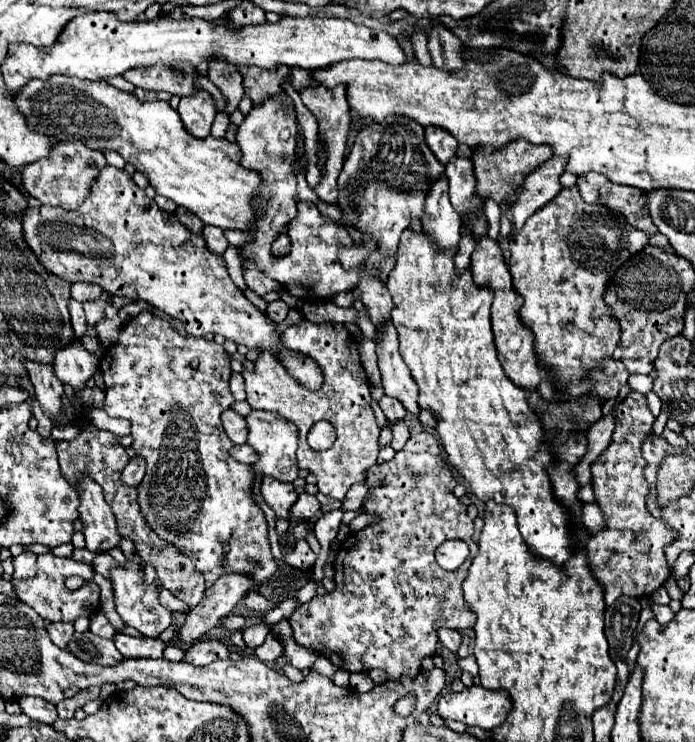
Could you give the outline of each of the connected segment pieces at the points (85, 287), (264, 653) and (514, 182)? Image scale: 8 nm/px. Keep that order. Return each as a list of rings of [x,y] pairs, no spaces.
[[[71,284],[71,298],[77,300],[77,302],[93,302],[101,296],[101,288],[99,284]]]
[[[269,634],[269,640],[263,642],[259,648],[255,648],[255,654],[257,654],[259,660],[273,664],[283,654],[283,646],[281,646],[281,642],[273,634]]]
[[[515,140],[507,144],[507,148],[497,148],[491,146],[480,147],[473,152],[473,164],[475,164],[475,178],[477,178],[477,190],[479,196],[487,198],[491,196],[497,204],[505,200],[505,196],[511,196],[519,184],[523,184],[523,176],[527,172],[539,168],[539,164],[547,162],[551,158],[551,148],[543,148],[537,144],[527,144],[527,140]]]

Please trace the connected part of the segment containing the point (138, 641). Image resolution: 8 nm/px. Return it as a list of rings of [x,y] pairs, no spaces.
[[[125,634],[115,636],[115,646],[125,658],[161,658],[167,642],[159,638],[131,638]]]

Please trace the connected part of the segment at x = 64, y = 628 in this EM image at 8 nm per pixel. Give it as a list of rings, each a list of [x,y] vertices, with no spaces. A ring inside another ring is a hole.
[[[49,622],[47,632],[49,632],[53,644],[57,644],[59,648],[67,650],[67,642],[71,640],[75,628],[73,628],[73,622]]]

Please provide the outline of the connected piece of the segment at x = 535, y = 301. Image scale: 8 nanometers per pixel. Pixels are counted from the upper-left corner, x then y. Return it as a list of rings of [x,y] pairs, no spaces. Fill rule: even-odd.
[[[573,186],[563,188],[551,204],[539,208],[519,232],[513,228],[511,236],[509,272],[515,292],[525,300],[519,318],[533,332],[539,368],[549,370],[551,384],[561,394],[561,400],[577,400],[583,396],[597,396],[599,400],[615,398],[619,388],[627,382],[629,372],[623,362],[613,360],[613,350],[619,346],[619,322],[611,316],[611,308],[603,304],[603,292],[615,270],[649,244],[647,234],[627,224],[627,220],[623,220],[619,212],[611,212],[611,208],[585,204],[579,196],[579,188]]]

